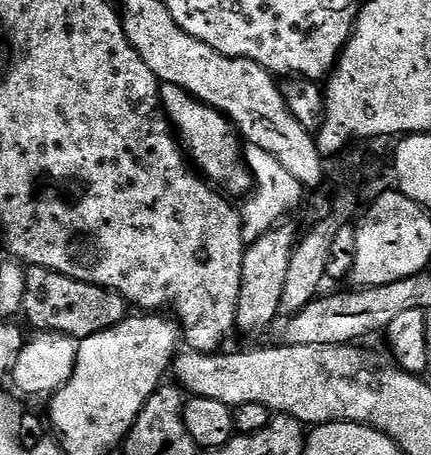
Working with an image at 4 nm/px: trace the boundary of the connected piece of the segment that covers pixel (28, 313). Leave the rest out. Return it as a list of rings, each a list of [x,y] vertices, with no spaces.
[[[29,267],[25,276],[27,289],[23,292],[23,319],[37,331],[57,331],[80,341],[119,325],[127,317],[124,297],[105,287],[75,281],[63,273],[48,271],[46,267]]]

